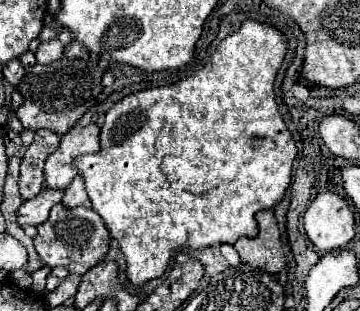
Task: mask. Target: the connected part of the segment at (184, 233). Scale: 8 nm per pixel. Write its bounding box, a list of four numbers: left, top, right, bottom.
[74,20,298,288]

